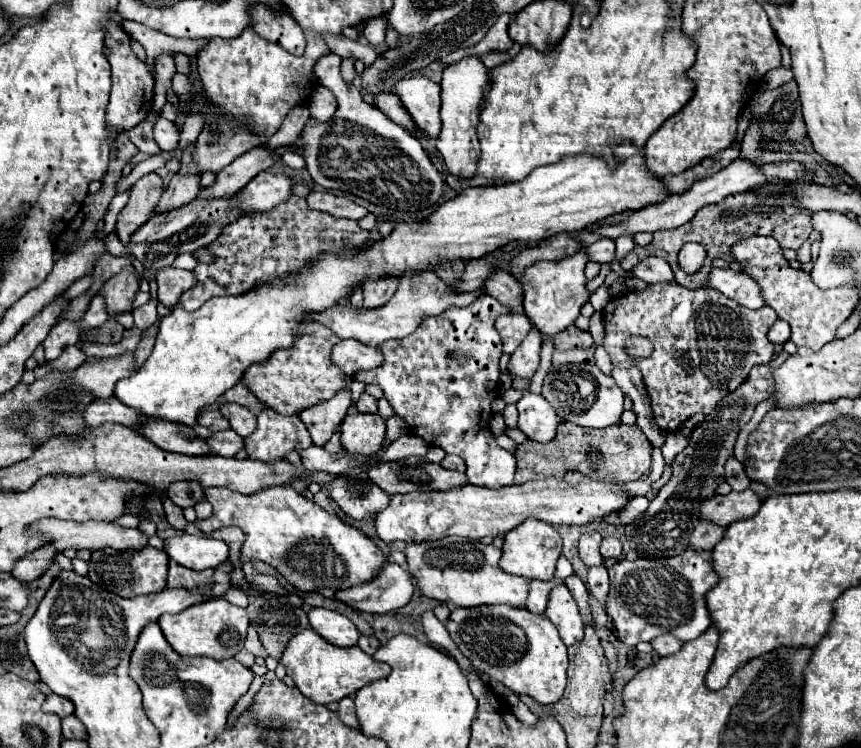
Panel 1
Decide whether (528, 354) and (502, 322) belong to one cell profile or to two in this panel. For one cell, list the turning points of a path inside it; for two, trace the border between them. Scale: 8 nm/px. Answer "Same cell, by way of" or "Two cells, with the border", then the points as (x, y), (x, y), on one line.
Two cells, with the border (511, 355), (521, 345), (521, 342), (525, 340), (527, 334), (529, 334), (532, 327)

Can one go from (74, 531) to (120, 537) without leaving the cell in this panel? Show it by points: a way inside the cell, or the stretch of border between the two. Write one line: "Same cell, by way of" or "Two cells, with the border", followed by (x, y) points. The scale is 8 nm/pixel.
Same cell, by way of (97, 532)

